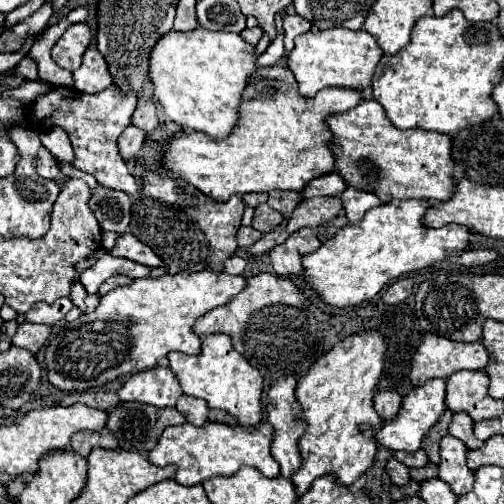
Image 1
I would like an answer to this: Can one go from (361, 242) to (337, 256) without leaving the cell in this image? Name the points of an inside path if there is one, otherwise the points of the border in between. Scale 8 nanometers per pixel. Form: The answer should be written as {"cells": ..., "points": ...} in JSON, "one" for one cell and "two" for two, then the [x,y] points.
{"cells":"one","points":[[348,247]]}

